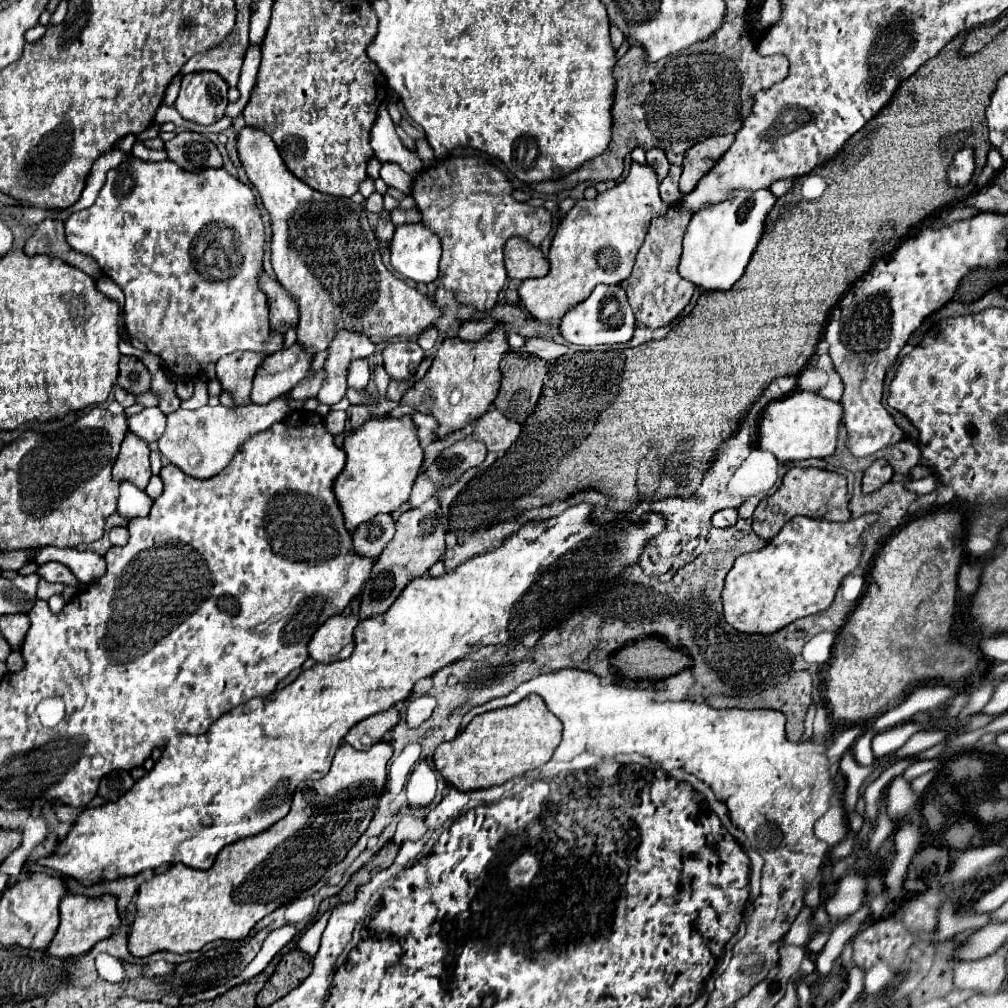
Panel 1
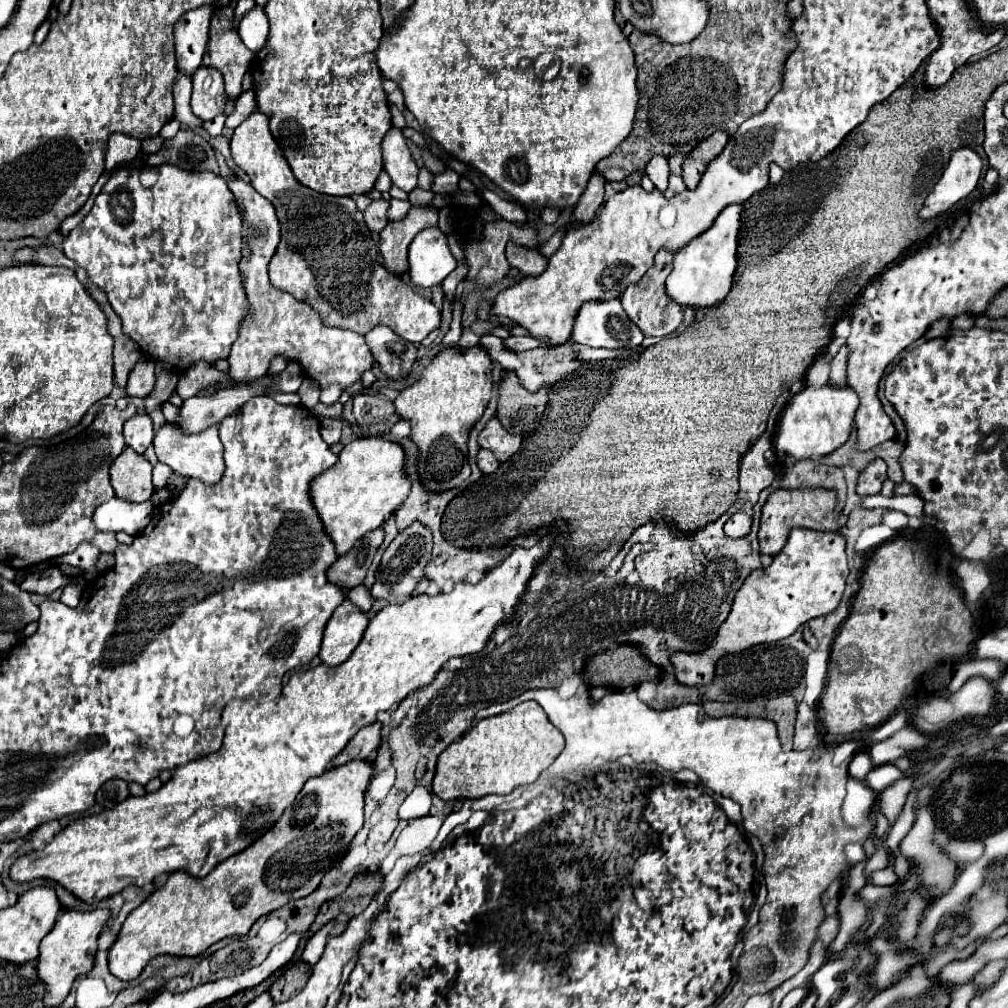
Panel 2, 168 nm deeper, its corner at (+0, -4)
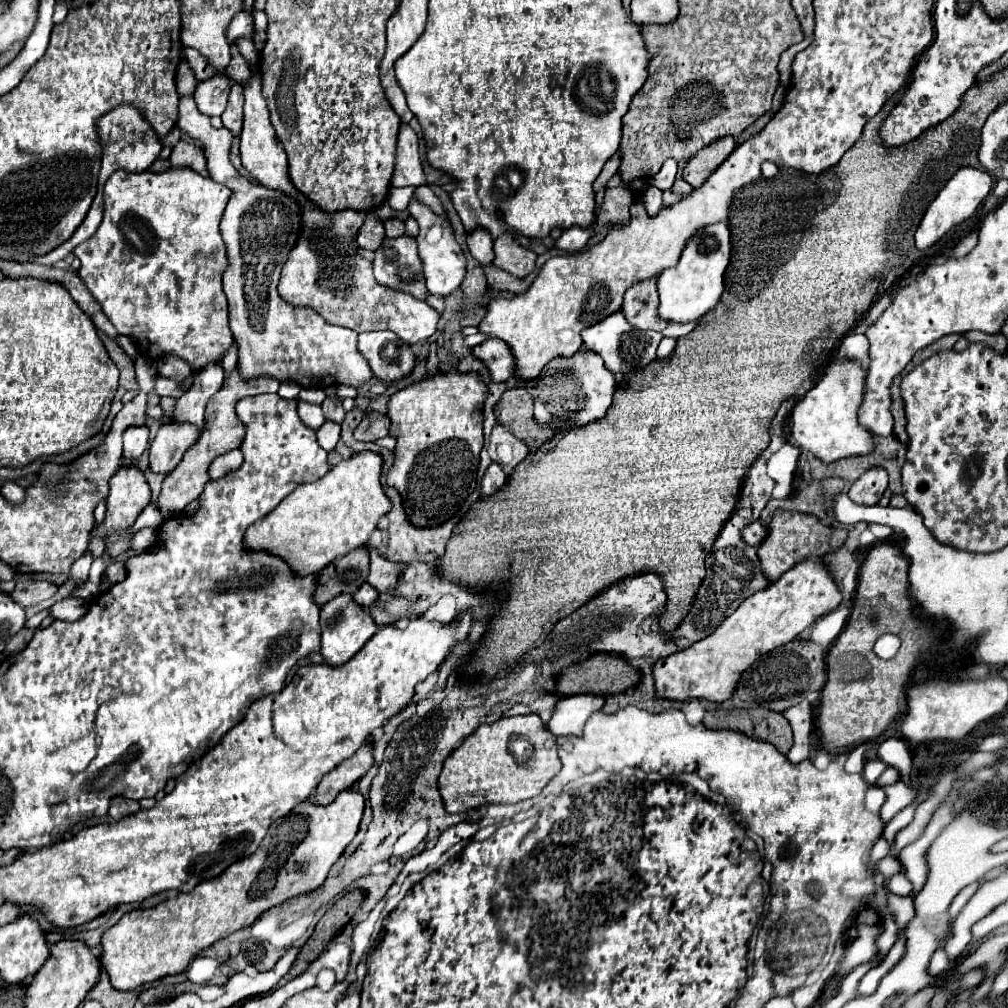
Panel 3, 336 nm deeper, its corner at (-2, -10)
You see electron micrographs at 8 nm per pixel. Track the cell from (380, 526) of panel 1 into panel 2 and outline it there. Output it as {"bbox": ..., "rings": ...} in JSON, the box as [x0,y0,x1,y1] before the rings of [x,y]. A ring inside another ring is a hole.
{"bbox":[327,528,383,590],"rings":[[[375,528],[361,536],[355,546],[347,554],[339,556],[339,560],[327,570],[327,578],[335,584],[343,584],[343,588],[347,590],[363,584],[367,568],[371,566],[373,556],[383,542],[383,536],[383,528]]]}

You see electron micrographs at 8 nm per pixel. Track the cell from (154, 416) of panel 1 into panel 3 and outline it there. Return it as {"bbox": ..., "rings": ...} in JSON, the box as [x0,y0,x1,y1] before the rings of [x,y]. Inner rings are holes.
{"bbox":[123,426,149,458],"rings":[[[133,426],[123,432],[123,456],[139,458],[149,448],[149,428]]]}

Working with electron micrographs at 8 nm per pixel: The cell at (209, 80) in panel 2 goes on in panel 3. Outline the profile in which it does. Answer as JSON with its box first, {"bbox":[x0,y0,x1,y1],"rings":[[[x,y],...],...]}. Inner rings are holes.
{"bbox":[196,74,231,116],"rings":[[[215,74],[213,78],[199,82],[196,87],[197,108],[207,116],[221,116],[227,106],[227,100],[229,100],[231,82],[223,74]]]}

